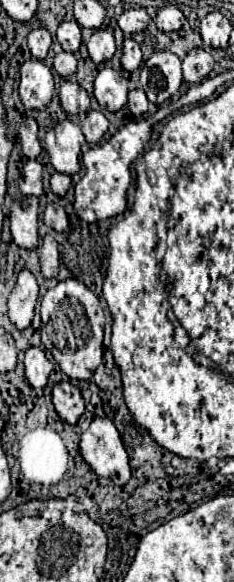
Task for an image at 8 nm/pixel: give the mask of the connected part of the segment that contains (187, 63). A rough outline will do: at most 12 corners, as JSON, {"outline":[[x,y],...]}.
{"outline":[[203,48],[183,58],[183,78],[189,84],[205,80],[213,58]]}

